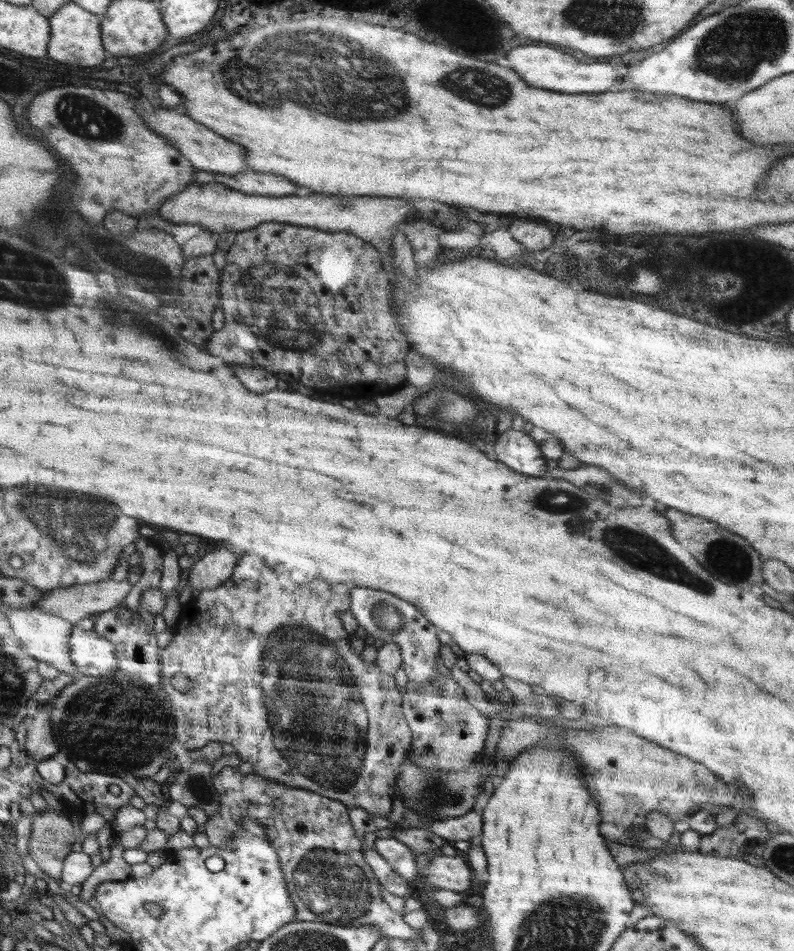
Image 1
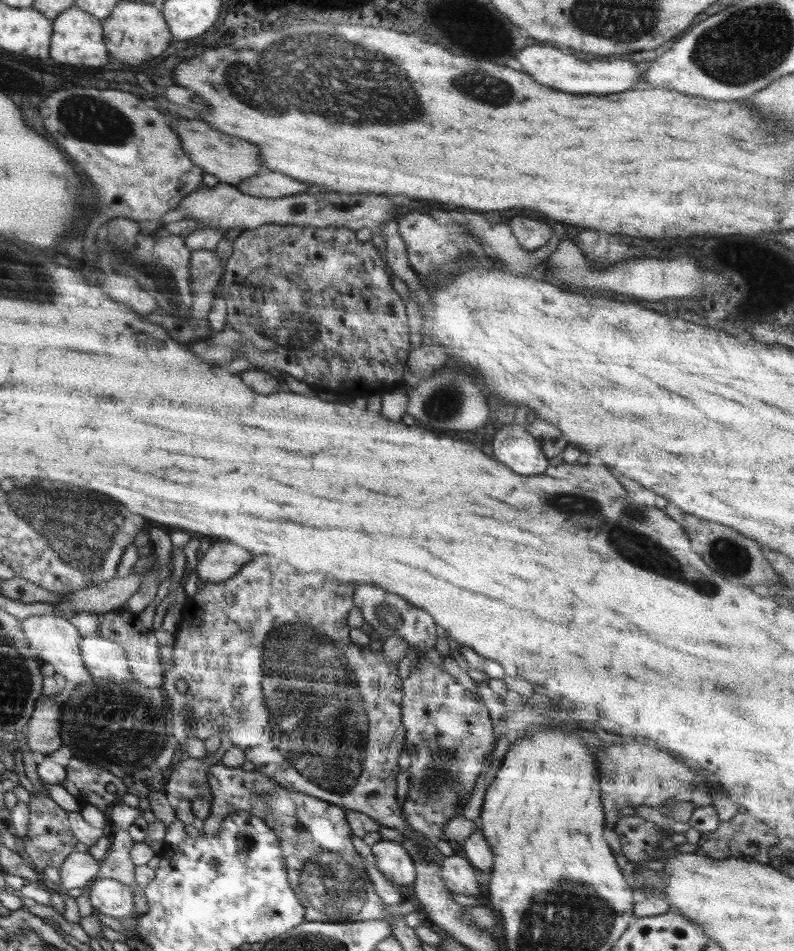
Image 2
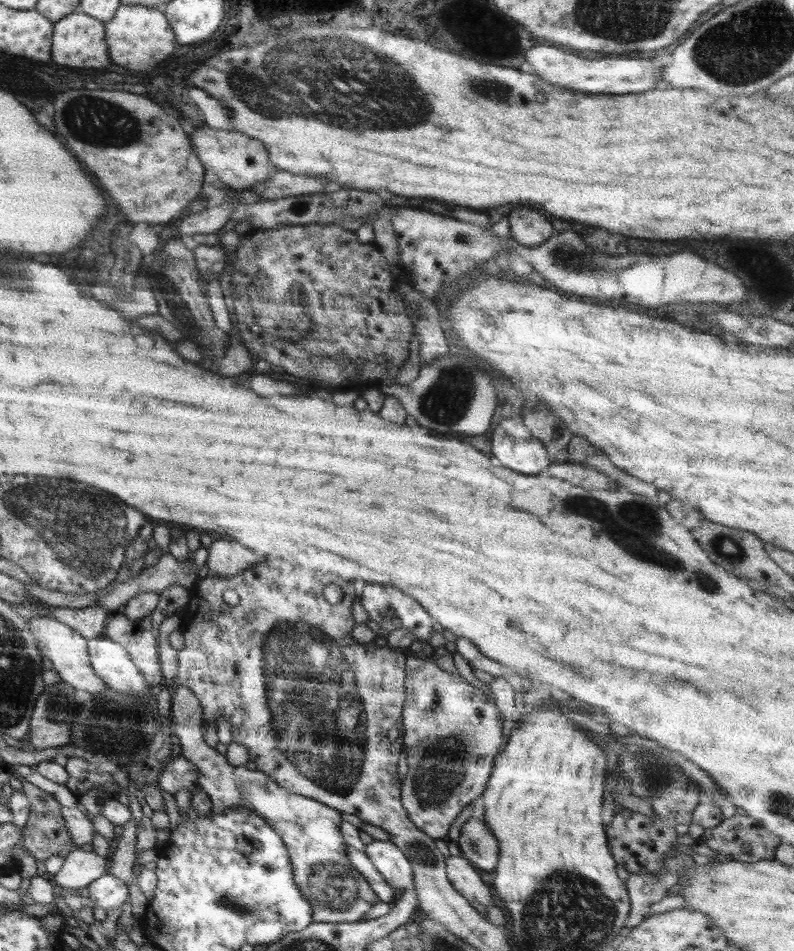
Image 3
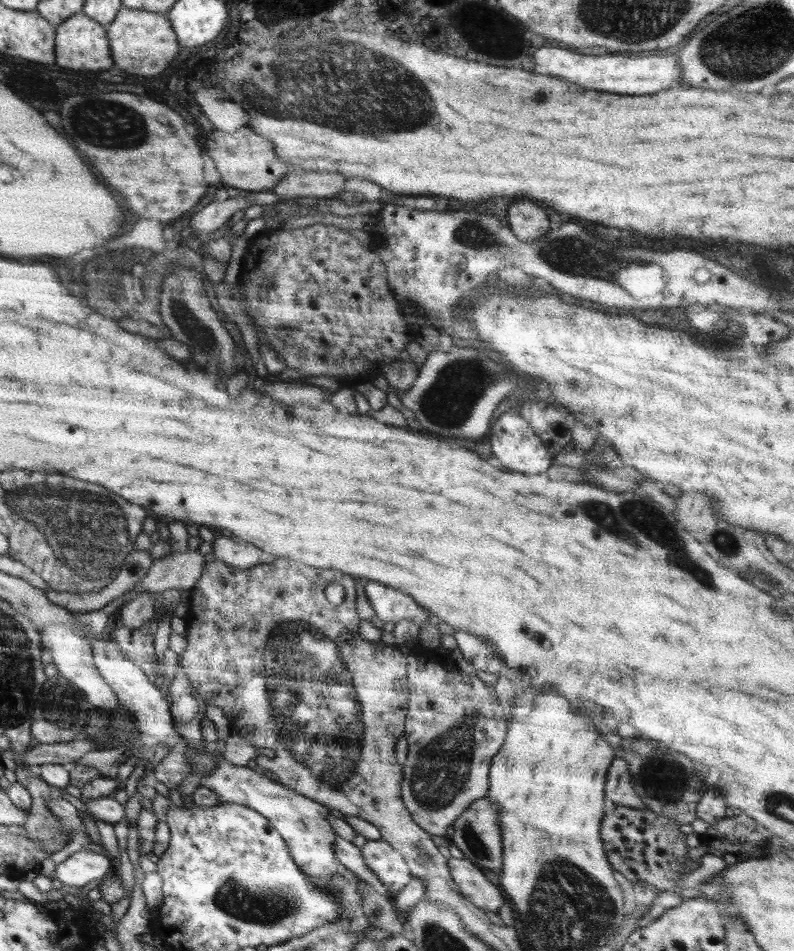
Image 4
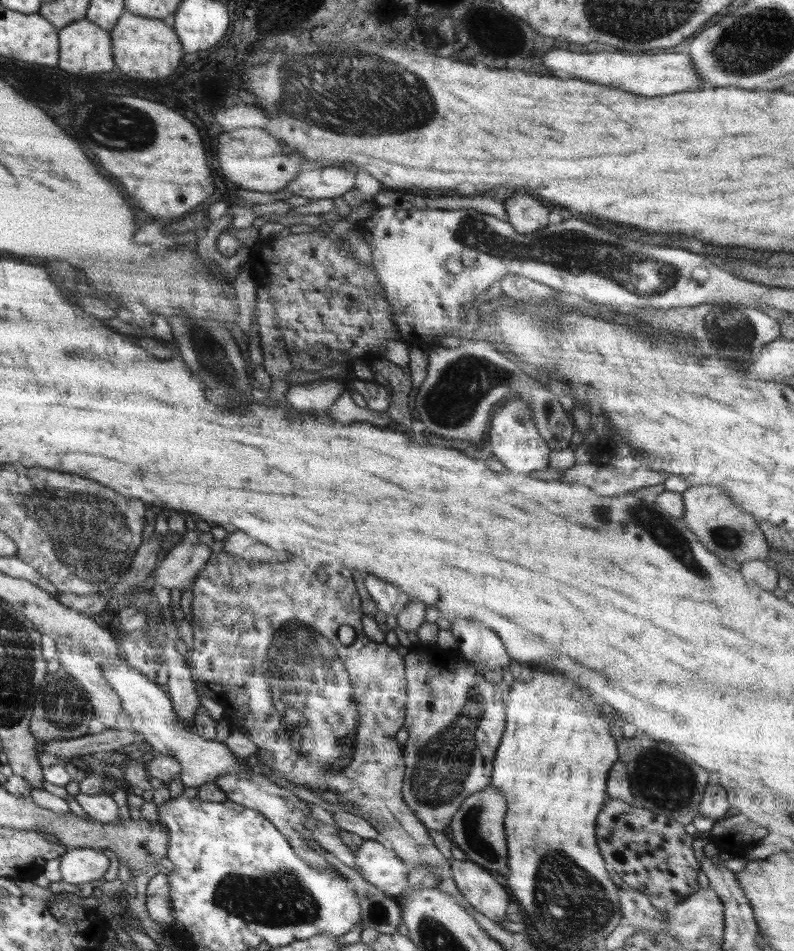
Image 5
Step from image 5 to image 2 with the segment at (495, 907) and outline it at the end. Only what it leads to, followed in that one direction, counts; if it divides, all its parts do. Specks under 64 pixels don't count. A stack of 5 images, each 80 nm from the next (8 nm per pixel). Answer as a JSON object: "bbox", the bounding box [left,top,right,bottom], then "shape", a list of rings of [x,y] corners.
{"bbox":[441,852,480,898],"shape":[[[460,852],[445,857],[441,862],[441,879],[456,895],[480,898],[480,885],[474,875],[474,867],[471,862]]]}

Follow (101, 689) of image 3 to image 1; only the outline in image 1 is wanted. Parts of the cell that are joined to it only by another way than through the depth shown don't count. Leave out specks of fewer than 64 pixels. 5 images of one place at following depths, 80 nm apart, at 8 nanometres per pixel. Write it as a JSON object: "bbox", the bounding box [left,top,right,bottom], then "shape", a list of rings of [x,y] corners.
{"bbox":[4,606,77,678],"shape":[[[36,606],[13,607],[11,610],[4,612],[4,614],[11,622],[22,646],[26,647],[26,652],[36,657],[36,660],[51,664],[56,670],[59,670],[59,672],[72,674],[77,678],[77,668],[74,666],[71,659],[71,648],[69,643],[73,623],[59,616],[50,614]]]}

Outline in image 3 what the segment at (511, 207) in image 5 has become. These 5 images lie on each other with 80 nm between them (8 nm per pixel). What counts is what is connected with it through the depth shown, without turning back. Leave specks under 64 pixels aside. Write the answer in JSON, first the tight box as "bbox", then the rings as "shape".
{"bbox":[509,208,556,247],"shape":[[[516,208],[510,214],[509,223],[513,239],[527,247],[541,245],[556,232],[544,216],[530,208]]]}

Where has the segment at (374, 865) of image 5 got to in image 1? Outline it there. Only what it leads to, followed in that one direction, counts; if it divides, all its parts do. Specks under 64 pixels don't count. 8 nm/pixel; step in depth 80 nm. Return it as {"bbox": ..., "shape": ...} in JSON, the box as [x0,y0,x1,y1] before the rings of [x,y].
{"bbox":[373,837,418,882],"shape":[[[392,837],[376,839],[373,849],[384,858],[395,873],[407,882],[416,880],[418,876],[417,859],[415,852],[403,842]]]}

